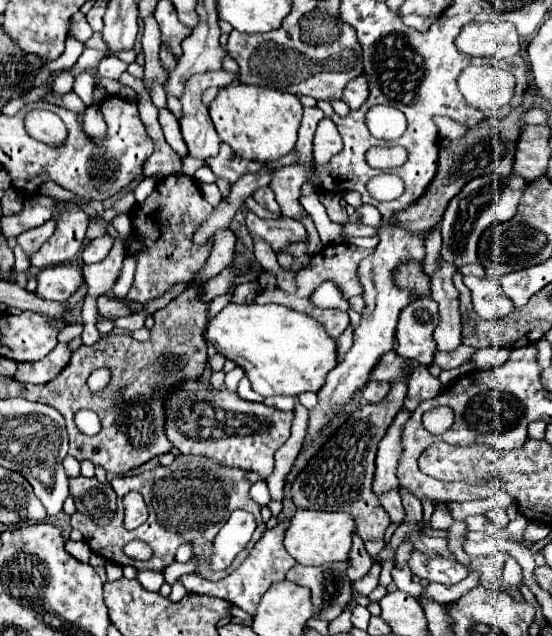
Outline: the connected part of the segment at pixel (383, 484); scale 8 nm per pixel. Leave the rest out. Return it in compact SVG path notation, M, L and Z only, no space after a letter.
M400 411L390 425L390 431L380 441L378 455L376 455L376 475L374 475L374 493L382 495L384 491L390 491L398 487L398 455L400 455L400 431L410 415L406 411Z

